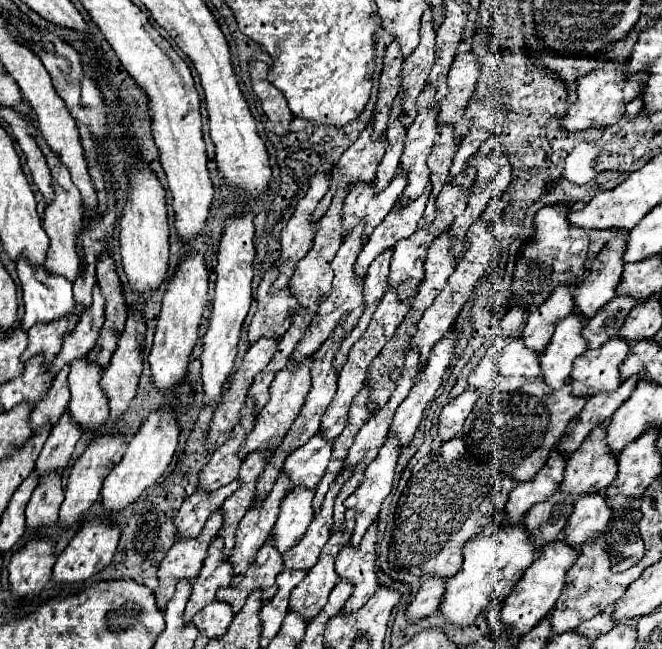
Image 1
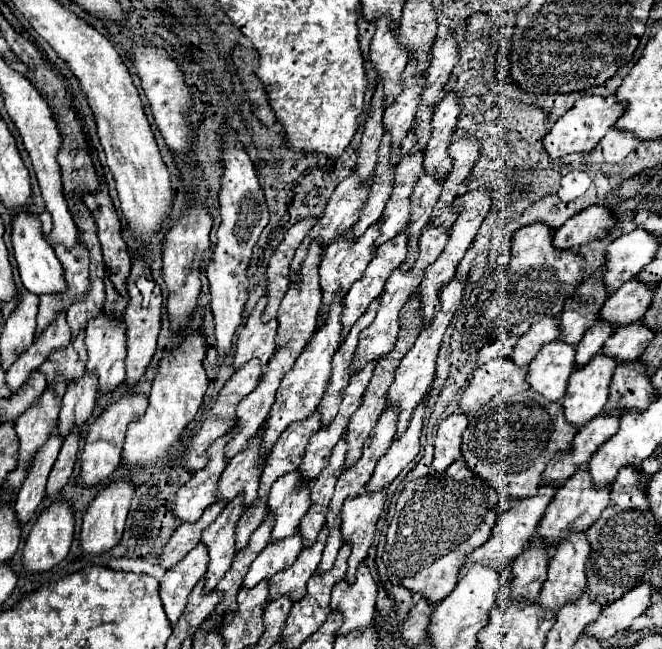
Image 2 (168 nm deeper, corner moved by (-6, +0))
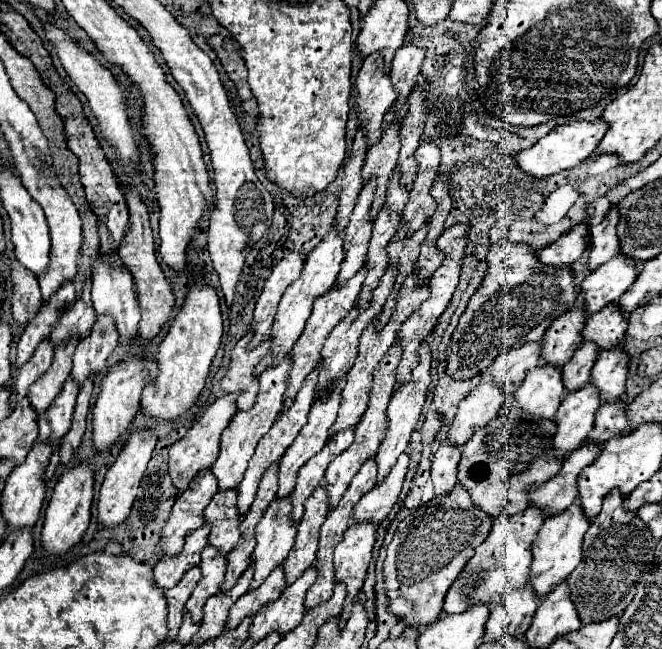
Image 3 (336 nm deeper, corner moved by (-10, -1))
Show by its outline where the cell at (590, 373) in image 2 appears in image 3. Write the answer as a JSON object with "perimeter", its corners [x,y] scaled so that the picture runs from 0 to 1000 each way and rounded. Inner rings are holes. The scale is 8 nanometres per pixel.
{"perimeter":[[[884,593],[869,606],[856,606],[847,618],[841,639],[835,643],[841,667],[835,673],[838,707],[853,707],[860,695],[881,686],[899,649],[899,633],[905,630],[905,602],[896,593]]]}

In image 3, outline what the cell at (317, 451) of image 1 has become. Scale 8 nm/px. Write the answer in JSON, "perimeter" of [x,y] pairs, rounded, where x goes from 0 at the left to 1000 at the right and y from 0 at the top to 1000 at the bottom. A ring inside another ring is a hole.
{"perimeter":[[[415,769],[394,803],[385,812],[388,840],[382,846],[382,895],[379,908],[388,908],[406,883],[421,874],[443,843],[449,809],[440,806],[440,772]]]}

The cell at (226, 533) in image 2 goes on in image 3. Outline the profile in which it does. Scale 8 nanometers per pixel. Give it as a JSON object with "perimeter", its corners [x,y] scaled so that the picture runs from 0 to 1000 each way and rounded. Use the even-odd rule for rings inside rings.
{"perimeter":[[[313,840],[304,852],[304,892],[295,901],[279,941],[289,945],[292,960],[304,960],[307,951],[307,932],[313,926],[313,920],[331,914],[331,901],[340,889],[340,874],[343,874],[343,861],[319,840]]]}

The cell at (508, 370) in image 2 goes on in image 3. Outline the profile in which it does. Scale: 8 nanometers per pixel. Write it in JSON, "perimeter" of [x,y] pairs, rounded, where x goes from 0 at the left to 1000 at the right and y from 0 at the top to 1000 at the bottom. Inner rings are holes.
{"perimeter":[[[730,587],[693,621],[693,633],[678,655],[675,680],[690,689],[702,686],[718,661],[730,661],[736,652],[745,649],[763,615],[766,609],[757,596],[745,593],[745,587]]]}

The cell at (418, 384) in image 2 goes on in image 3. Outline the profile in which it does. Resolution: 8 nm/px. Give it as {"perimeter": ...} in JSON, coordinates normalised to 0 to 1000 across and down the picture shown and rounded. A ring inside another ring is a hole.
{"perimeter":[[[642,532],[642,541],[633,541],[633,559],[621,569],[621,578],[624,578],[624,590],[615,590],[612,596],[600,599],[588,618],[588,627],[585,627],[585,643],[588,643],[588,658],[585,658],[585,670],[566,701],[566,710],[569,710],[569,744],[576,744],[585,729],[591,726],[591,720],[597,716],[600,704],[615,692],[618,686],[618,673],[627,661],[627,652],[633,649],[633,639],[636,639],[636,630],[639,630],[639,621],[642,621],[642,609],[645,609],[645,599],[651,593],[651,538],[648,532]]]}

